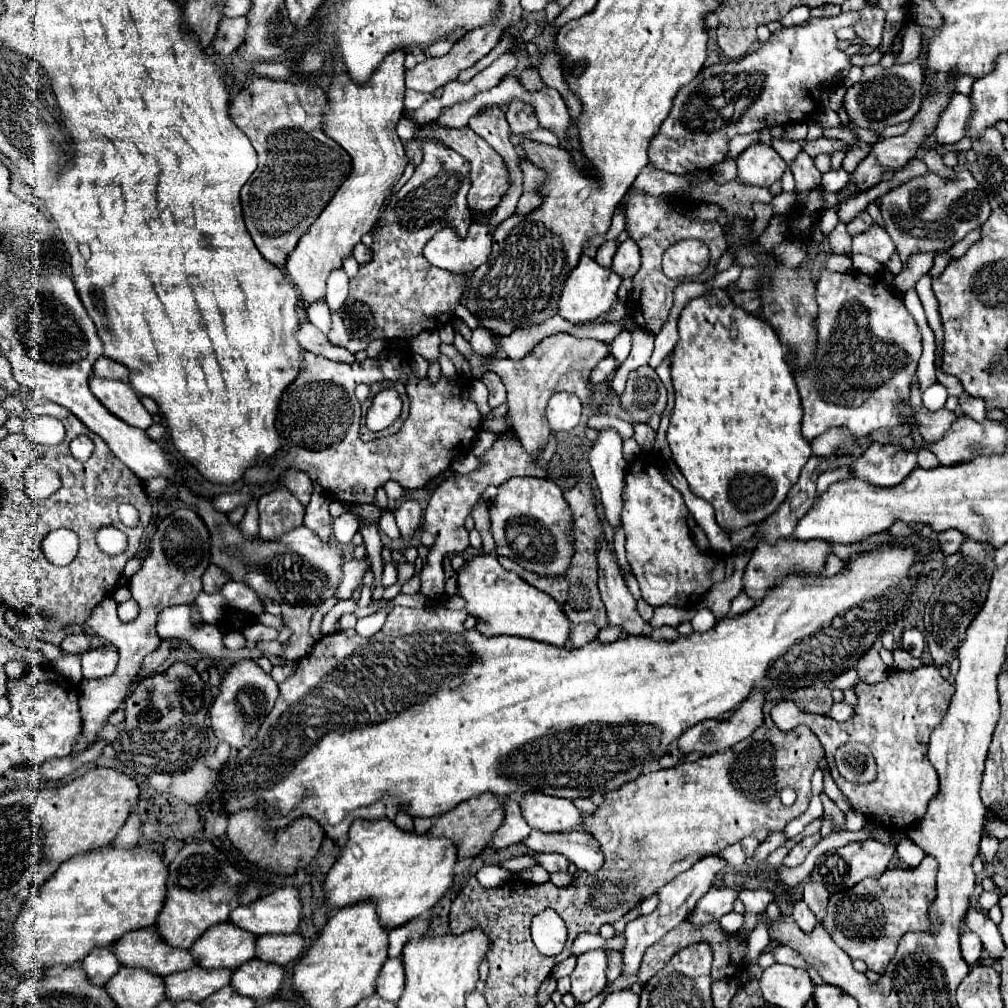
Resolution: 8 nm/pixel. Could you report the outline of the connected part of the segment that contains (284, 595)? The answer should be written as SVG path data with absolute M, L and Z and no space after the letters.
M178 485L178 491L180 491L178 499L196 509L196 513L206 521L206 527L210 529L212 561L220 569L224 569L234 581L244 581L256 593L266 595L282 605L286 631L282 631L278 637L278 641L282 641L284 645L278 657L288 661L300 661L302 657L306 657L314 645L314 637L308 631L310 619L322 601L332 599L336 595L338 583L342 579L342 565L344 565L342 545L320 541L320 537L304 525L292 529L290 533L282 535L276 541L262 541L260 537L244 539L240 529L230 525L226 515L214 511L208 499L196 497L184 485Z

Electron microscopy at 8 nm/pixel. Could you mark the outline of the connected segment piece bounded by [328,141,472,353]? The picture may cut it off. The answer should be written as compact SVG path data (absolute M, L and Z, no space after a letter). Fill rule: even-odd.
M436 141L422 143L422 153L422 165L416 167L408 183L388 199L372 231L372 261L362 265L358 275L350 279L346 303L332 313L332 329L328 333L332 345L356 353L364 351L374 339L412 339L430 327L440 331L456 317L454 309L466 289L466 277L430 265L422 249L432 235L444 227L454 227L458 237L466 237L472 221L466 207L470 165L466 165L462 155Z

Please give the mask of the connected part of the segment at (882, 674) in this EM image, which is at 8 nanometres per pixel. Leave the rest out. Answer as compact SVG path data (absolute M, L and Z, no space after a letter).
M876 639L876 643L858 661L858 667L856 667L858 679L864 683L878 683L878 681L884 681L888 675L888 667L882 663L878 655L878 647L880 647L880 639Z

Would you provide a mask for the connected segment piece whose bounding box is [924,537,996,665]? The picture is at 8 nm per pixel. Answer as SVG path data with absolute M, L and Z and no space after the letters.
M966 537L960 553L962 553L962 559L956 563L956 567L948 569L942 575L942 579L936 583L924 613L924 627L926 627L924 639L928 641L928 651L936 665L950 663L958 655L958 645L962 643L962 637L966 635L966 627L982 609L990 579L992 579L992 571L996 569L992 545Z

